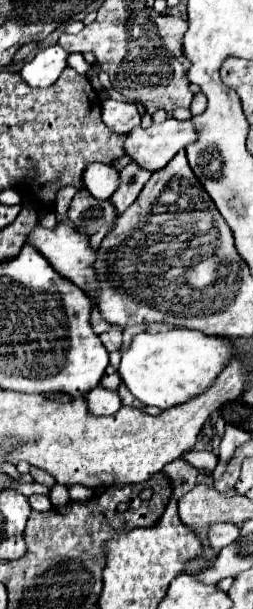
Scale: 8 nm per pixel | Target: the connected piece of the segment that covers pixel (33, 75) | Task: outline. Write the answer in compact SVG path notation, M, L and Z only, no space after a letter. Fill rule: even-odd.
M59 44L49 46L37 52L33 60L25 62L19 74L33 88L47 88L59 78L59 74L67 66L67 56L69 54Z

